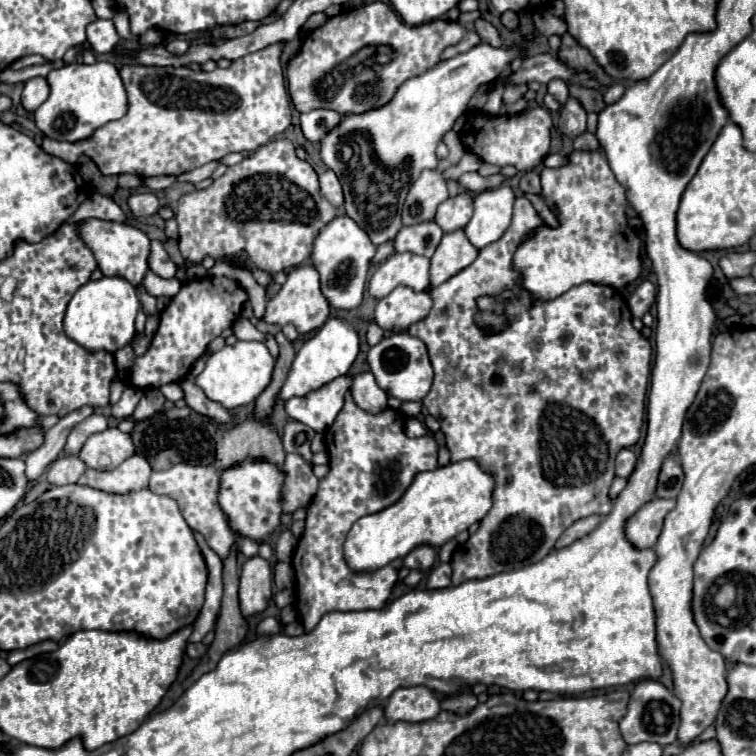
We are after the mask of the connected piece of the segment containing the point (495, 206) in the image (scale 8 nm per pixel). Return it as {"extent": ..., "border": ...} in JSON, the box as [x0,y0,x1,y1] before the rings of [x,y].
{"extent":[465,186,515,250],"border":[[[499,186],[495,190],[475,194],[475,214],[465,226],[465,234],[477,250],[503,236],[511,224],[513,200],[515,194],[509,186]]]}

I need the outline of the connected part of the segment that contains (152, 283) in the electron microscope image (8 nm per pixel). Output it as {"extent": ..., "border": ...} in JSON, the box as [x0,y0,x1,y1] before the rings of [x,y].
{"extent":[143,272,175,298],"border":[[[149,272],[147,276],[145,276],[145,280],[143,280],[143,286],[145,286],[145,290],[151,294],[151,296],[155,296],[155,298],[159,298],[161,296],[171,298],[175,295],[168,295],[171,290],[171,282],[165,282],[165,280],[159,281],[159,276],[155,274],[155,272]]]}

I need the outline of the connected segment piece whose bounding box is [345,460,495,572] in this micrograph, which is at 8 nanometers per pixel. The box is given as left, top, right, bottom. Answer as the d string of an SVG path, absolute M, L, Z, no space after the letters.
M461 460L461 462L451 462L447 466L439 466L435 470L427 470L423 474L415 476L415 482L409 486L405 496L393 504L391 508L363 516L353 524L349 530L349 536L345 540L345 560L355 572L371 572L377 570L385 564L389 564L395 558L407 556L415 546L429 544L433 548L445 544L447 540L455 538L459 532L467 530L471 524L479 522L491 508L493 504L493 490L495 490L495 476L479 466L477 460Z

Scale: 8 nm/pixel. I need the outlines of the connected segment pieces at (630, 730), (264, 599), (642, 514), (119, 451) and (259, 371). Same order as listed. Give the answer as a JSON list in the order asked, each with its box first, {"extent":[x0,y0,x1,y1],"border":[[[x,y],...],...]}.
[{"extent":[619,680,681,746],"border":[[[641,680],[631,692],[627,714],[619,720],[623,740],[627,744],[639,744],[639,742],[655,742],[661,746],[673,744],[677,740],[679,730],[679,706],[681,702],[677,700],[677,696],[669,692],[659,680]]]},{"extent":[239,556,273,616],"border":[[[261,556],[249,558],[241,568],[239,602],[243,616],[263,612],[273,596],[273,570]]]},{"extent":[625,498,675,548],"border":[[[655,498],[645,506],[641,506],[639,512],[635,512],[625,526],[631,544],[637,548],[653,548],[661,534],[665,516],[673,508],[675,508],[675,500],[665,500],[665,498]]]},{"extent":[79,428,135,470],"border":[[[107,428],[105,432],[93,434],[79,452],[79,458],[87,468],[95,470],[113,470],[123,460],[135,454],[135,444],[131,434],[121,432],[119,428]]]},{"extent":[195,342,275,410],"border":[[[241,342],[233,346],[225,346],[223,350],[209,356],[205,370],[195,378],[197,386],[205,392],[207,398],[219,402],[223,408],[233,410],[237,406],[251,404],[271,382],[271,372],[275,366],[275,358],[269,354],[263,342]]]}]

